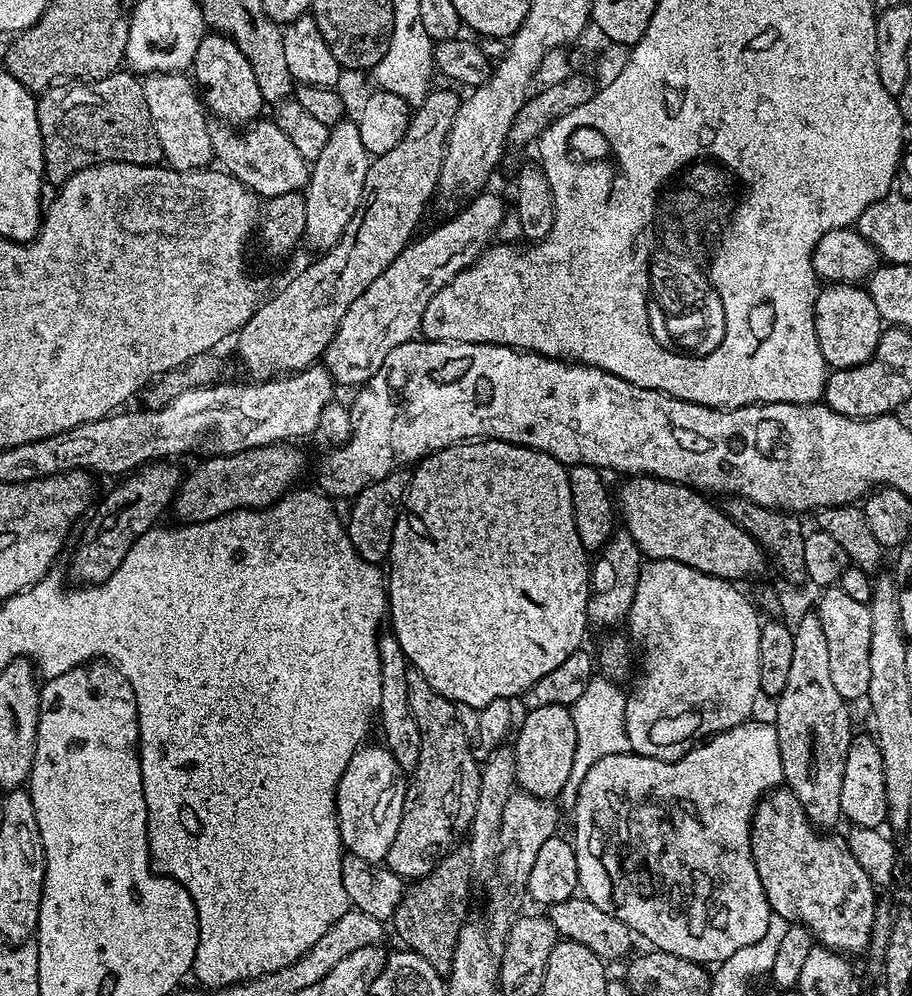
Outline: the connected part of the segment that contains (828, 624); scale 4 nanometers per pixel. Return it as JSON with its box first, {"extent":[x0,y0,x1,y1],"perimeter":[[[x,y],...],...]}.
{"extent":[814,586,870,702],"perimeter":[[[828,586],[820,596],[820,605],[814,608],[822,622],[822,634],[826,634],[826,650],[830,650],[830,679],[834,681],[834,690],[842,694],[849,702],[863,701],[870,686],[870,610],[867,604],[855,601],[841,590],[839,586]]]}

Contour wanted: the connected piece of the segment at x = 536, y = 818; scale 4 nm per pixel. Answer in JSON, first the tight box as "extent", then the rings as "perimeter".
{"extent":[496,790,560,896],"perimeter":[[[514,790],[510,798],[502,806],[502,820],[500,822],[500,835],[498,837],[498,861],[500,860],[500,877],[497,878],[496,884],[505,892],[506,895],[512,896],[515,892],[523,893],[525,891],[530,866],[534,866],[534,858],[538,858],[538,850],[546,843],[546,838],[557,835],[558,828],[556,823],[559,822],[560,816],[556,813],[556,808],[551,799],[543,800],[537,796],[532,796],[528,792]]]}

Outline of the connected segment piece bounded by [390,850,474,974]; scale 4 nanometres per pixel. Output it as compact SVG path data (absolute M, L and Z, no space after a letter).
M467 851L449 852L436 863L433 872L409 883L412 885L407 885L404 897L390 921L391 927L396 927L396 932L404 943L401 945L409 952L417 952L441 974L447 974L451 970L458 934L469 919L468 890L473 872Z

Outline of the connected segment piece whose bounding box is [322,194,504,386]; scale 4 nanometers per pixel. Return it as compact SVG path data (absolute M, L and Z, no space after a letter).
M477 195L469 203L473 204L462 209L453 220L448 220L433 232L426 233L421 240L416 238L409 242L398 254L398 258L394 258L394 262L390 262L390 266L386 266L386 270L382 270L382 274L378 274L378 278L374 278L374 282L370 282L370 286L366 286L366 290L358 298L354 298L354 302L350 302L334 338L322 357L323 367L327 368L337 385L365 384L378 370L378 366L386 362L386 354L390 354L394 346L402 346L420 332L422 314L430 298L434 298L434 294L438 294L438 290L442 290L442 286L446 286L458 273L470 267L481 252L493 243L492 235L504 220L504 204L496 196L484 195Z

